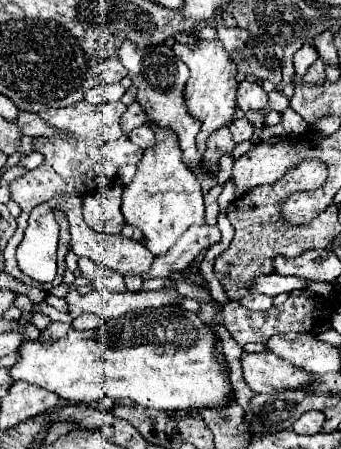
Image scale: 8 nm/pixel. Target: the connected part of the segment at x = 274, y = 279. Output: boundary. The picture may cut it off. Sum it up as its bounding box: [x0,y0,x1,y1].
[252,275,310,295]

